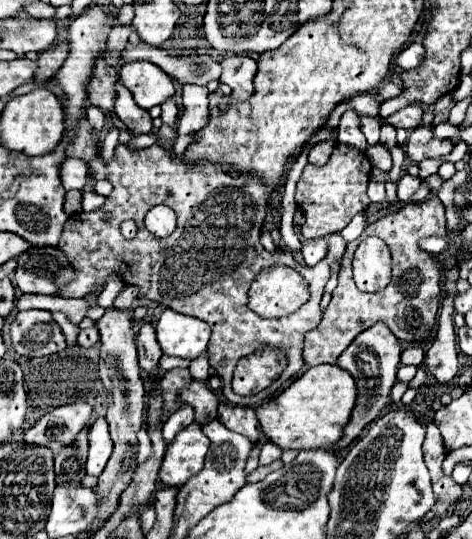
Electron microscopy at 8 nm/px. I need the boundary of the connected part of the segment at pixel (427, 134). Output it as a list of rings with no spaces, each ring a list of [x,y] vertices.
[[[425,109],[425,123],[421,127],[415,127],[406,140],[407,157],[413,163],[419,163],[429,157],[441,157],[449,155],[453,149],[453,143],[449,139],[439,139],[433,135],[433,109]]]

